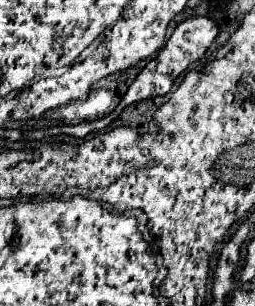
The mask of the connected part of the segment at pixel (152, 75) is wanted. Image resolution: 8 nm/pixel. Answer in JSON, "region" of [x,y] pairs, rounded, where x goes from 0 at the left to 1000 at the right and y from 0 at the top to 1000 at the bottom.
{"region":[[[765,52],[765,59],[741,59],[741,65],[718,65],[671,111],[671,124],[655,131],[647,157],[624,170],[624,183],[584,203],[553,235],[545,248],[529,255],[529,268],[506,281],[498,307],[482,314],[467,346],[420,373],[412,386],[388,386],[388,392],[365,392],[365,399],[318,399],[318,405],[294,405],[294,412],[216,412],[216,418],[192,418],[176,431],[145,431],[137,458],[161,458],[176,444],[224,444],[224,438],[263,438],[263,444],[294,444],[294,451],[333,451],[341,438],[365,438],[365,431],[392,431],[404,422],[420,418],[427,405],[482,366],[482,356],[498,350],[498,340],[522,340],[522,333],[553,333],[553,327],[576,327],[576,320],[600,320],[600,314],[647,314],[671,281],[678,281],[678,261],[741,216],[757,209],[765,196],[780,196],[804,163],[827,150],[827,137],[851,124],[859,111],[859,78],[851,65],[835,59],[812,59],[812,52]]]}

